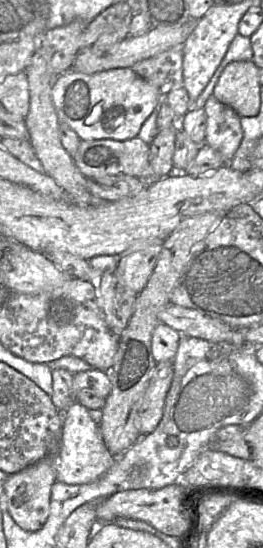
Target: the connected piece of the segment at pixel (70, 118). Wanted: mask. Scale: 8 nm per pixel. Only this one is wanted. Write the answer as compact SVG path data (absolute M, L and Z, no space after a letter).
M115 68L91 75L69 70L56 77L51 96L59 121L67 124L81 140L134 138L162 101L158 90L131 68Z

